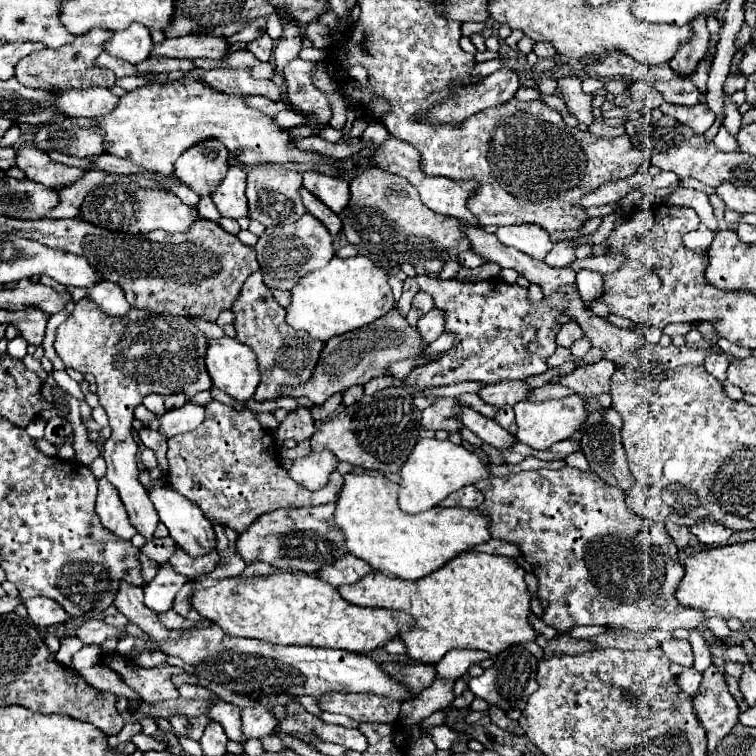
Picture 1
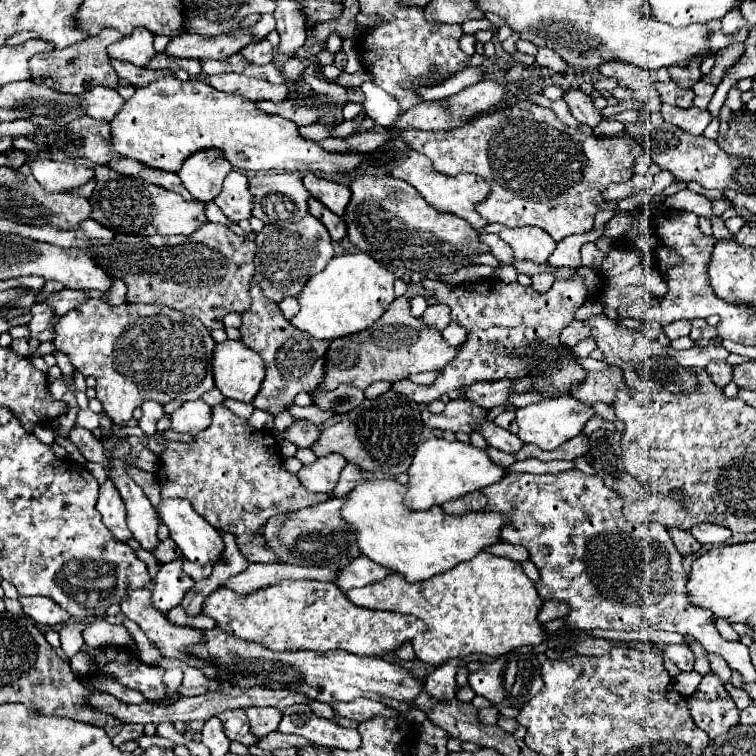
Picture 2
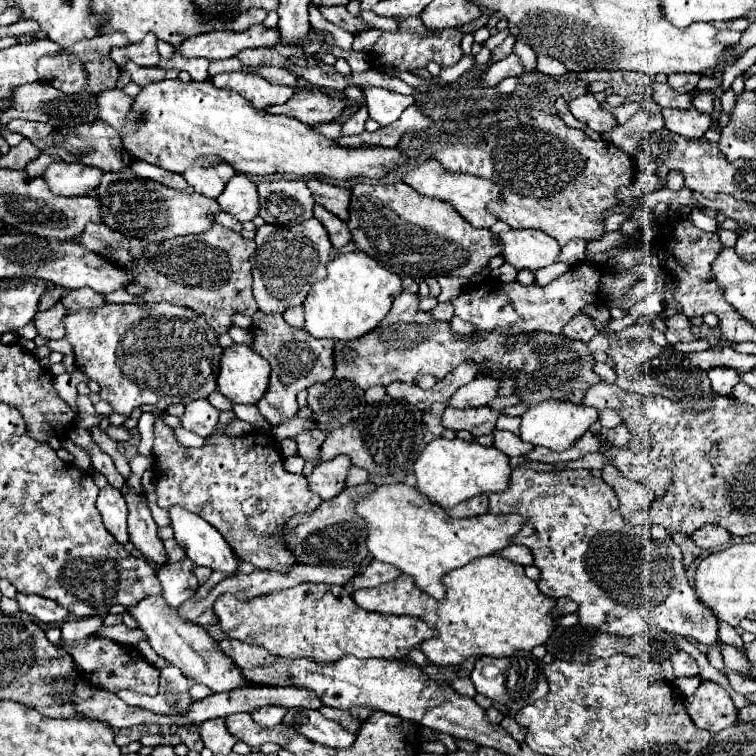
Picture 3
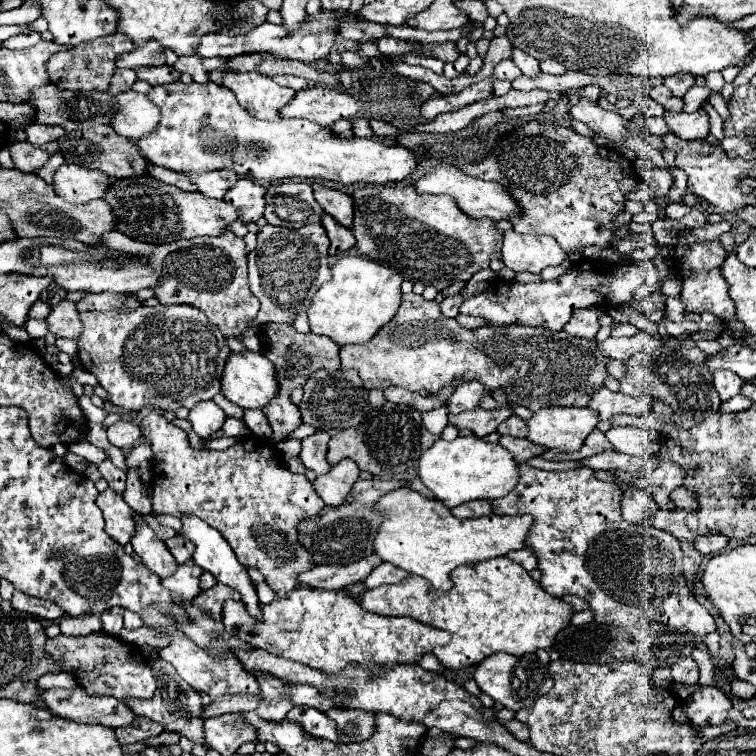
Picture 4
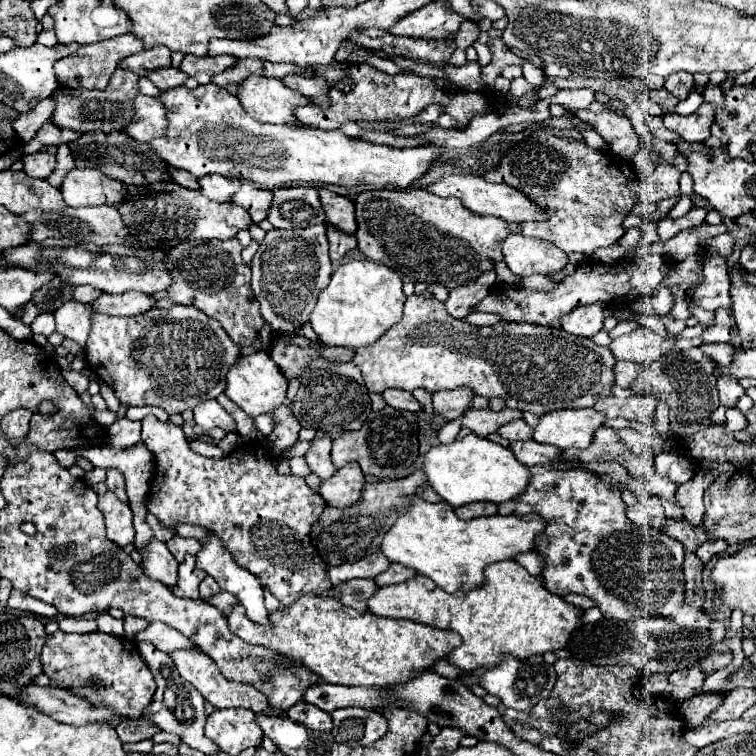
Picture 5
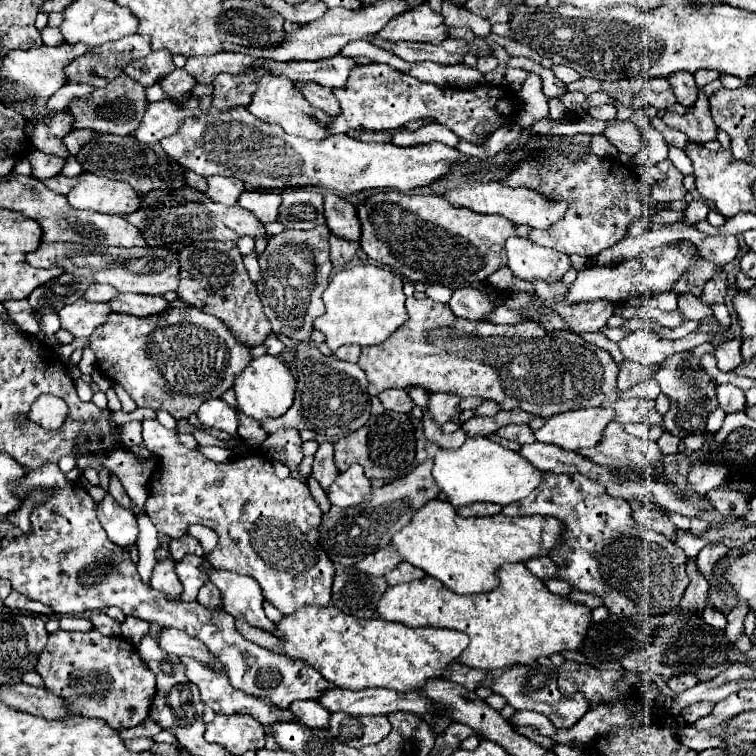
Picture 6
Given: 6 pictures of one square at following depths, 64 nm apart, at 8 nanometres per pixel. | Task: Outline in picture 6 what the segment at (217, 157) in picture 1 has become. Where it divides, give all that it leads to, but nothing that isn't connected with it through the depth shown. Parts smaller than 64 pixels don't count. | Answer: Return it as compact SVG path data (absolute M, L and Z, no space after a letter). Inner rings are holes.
M208 176L206 184L208 184L206 194L210 196L210 200L216 200L224 206L234 206L236 198L244 190L244 184L240 180L224 178L224 176Z

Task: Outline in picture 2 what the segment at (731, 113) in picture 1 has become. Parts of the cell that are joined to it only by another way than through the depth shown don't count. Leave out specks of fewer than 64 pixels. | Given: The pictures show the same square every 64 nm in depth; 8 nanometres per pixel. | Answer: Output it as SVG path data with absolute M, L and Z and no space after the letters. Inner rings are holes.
M732 86L732 90L728 92L724 104L732 110L732 116L736 116L736 112L740 112L740 104L742 104L742 100L740 100L740 90L738 90L736 86Z

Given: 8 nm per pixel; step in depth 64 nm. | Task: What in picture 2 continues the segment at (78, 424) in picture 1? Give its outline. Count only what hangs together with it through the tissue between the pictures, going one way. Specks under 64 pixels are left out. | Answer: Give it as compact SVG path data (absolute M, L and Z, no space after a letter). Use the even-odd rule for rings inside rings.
M77 425L74 427L74 431L71 431L71 437L69 439L80 450L80 454L86 458L86 460L92 460L92 462L102 462L106 466L106 470L110 469L110 460L103 447L102 442L99 439L92 436L92 432L81 428Z

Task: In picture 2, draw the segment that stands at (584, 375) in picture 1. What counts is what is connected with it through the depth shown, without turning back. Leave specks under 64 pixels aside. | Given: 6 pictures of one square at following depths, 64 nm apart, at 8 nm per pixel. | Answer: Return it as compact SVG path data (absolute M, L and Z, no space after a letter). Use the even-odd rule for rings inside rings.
M616 366L602 368L598 372L586 374L586 378L580 384L572 384L572 396L576 396L580 402L592 406L594 402L614 402L614 394L620 388L622 372ZM616 376L616 378L614 378Z

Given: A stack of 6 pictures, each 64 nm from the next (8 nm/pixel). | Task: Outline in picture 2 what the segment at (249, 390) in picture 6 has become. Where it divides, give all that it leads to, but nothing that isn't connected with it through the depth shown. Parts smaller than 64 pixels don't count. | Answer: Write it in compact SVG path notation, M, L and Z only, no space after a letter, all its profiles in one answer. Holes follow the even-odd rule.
M224 340L216 344L216 352L212 354L212 370L214 370L214 384L226 396L238 402L252 402L258 394L260 384L264 380L264 362L262 358L244 346L240 340Z

